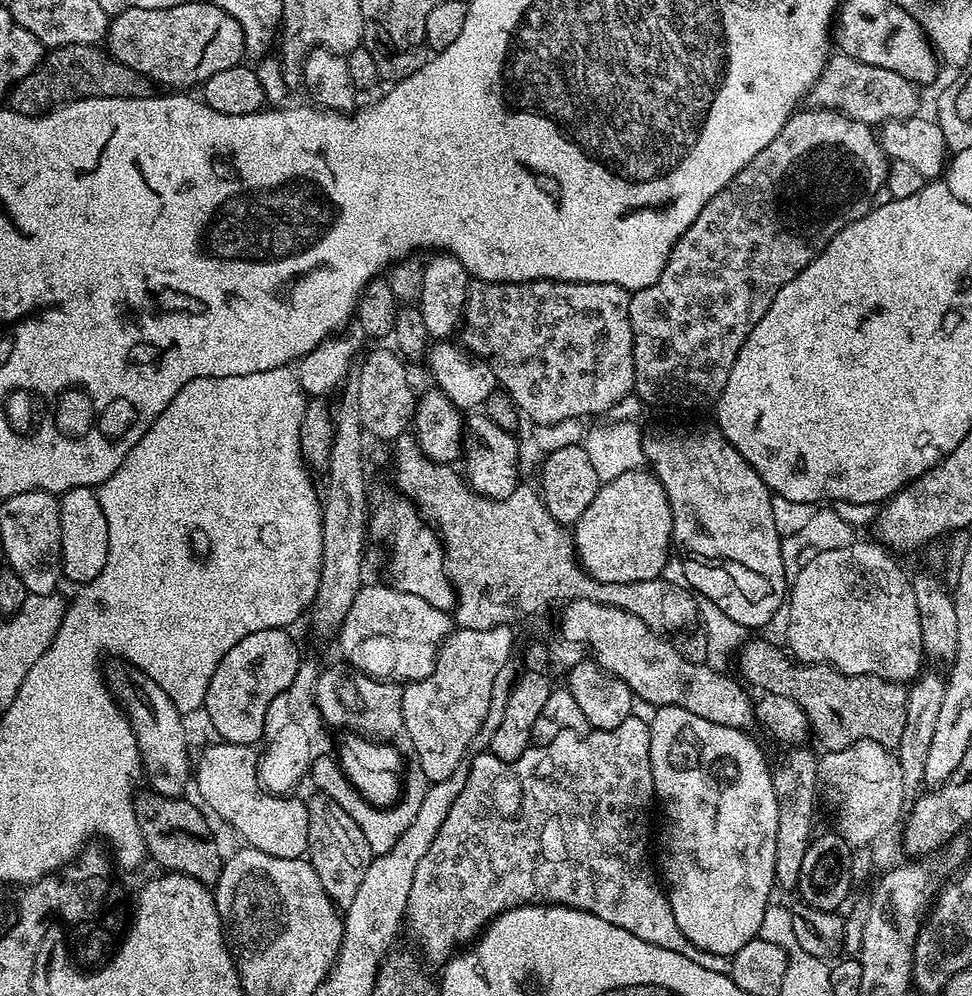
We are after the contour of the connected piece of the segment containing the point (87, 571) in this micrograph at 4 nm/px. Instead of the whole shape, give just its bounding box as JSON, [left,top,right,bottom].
[59,488,108,586]

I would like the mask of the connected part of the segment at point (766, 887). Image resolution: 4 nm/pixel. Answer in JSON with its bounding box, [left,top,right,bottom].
[648,706,778,958]

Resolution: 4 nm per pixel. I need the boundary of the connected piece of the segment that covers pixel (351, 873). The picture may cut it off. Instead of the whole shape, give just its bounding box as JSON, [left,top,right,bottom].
[307,794,373,910]

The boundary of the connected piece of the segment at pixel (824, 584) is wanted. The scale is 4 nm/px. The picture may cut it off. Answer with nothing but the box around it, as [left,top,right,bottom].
[786,539,926,682]

